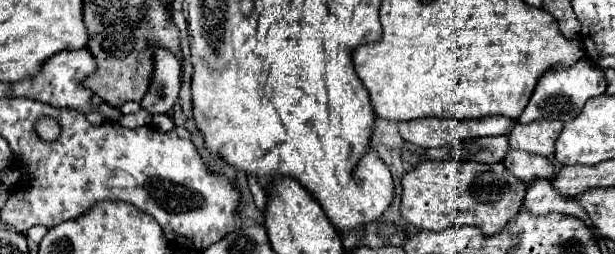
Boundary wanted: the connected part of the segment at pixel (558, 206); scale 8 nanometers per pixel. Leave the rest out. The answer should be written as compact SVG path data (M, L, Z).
M535 179L535 181L533 181L531 189L529 189L527 195L525 195L525 207L527 207L527 211L531 211L531 213L541 213L541 215L545 215L545 213L549 213L549 211L559 211L559 213L575 215L575 217L583 219L583 221L589 225L589 229L593 231L593 225L591 225L591 221L587 219L585 211L583 211L575 201L563 199L563 197L551 187L551 183L545 181L545 179Z

